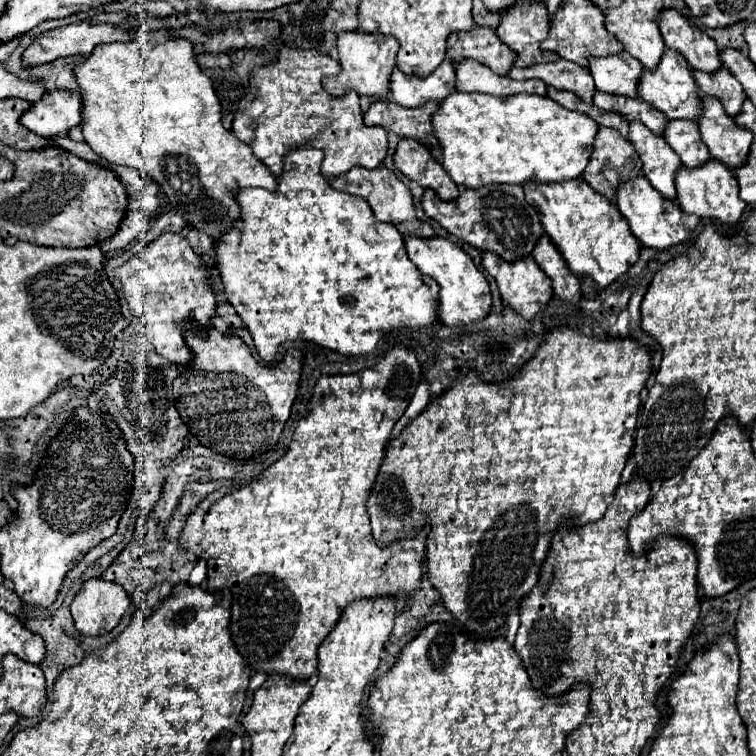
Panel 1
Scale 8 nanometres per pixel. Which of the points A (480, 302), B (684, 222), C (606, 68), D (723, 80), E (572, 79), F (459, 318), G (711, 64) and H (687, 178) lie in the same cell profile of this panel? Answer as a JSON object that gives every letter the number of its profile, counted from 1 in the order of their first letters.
{"A":1,"B":2,"C":3,"D":4,"E":5,"F":1,"G":6,"H":7}

